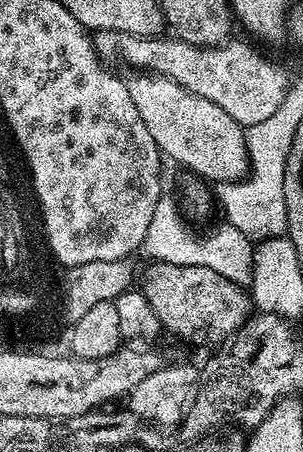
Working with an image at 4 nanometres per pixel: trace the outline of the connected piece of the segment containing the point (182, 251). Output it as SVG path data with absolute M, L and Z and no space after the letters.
M162 194L154 206L153 217L150 218L142 245L153 261L178 266L206 266L235 284L246 286L251 283L255 245L249 237L229 224L222 224L222 227L210 234L193 234L183 219L185 217L177 199Z

